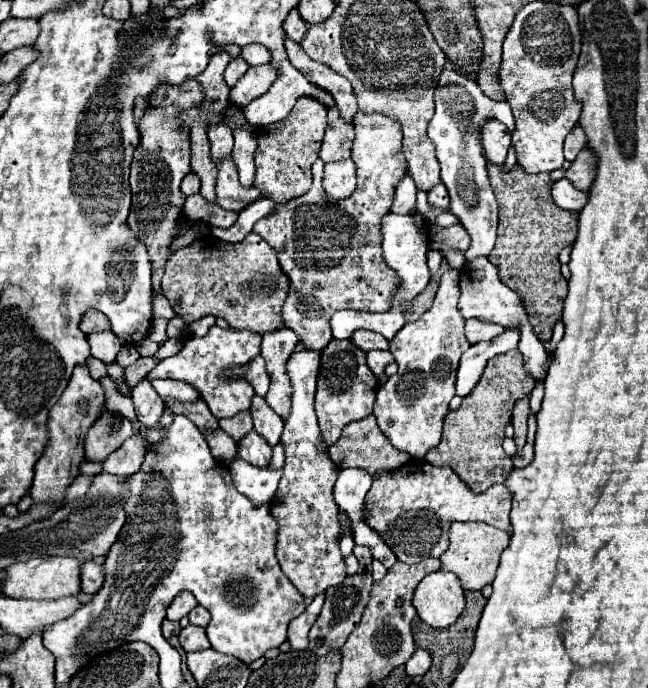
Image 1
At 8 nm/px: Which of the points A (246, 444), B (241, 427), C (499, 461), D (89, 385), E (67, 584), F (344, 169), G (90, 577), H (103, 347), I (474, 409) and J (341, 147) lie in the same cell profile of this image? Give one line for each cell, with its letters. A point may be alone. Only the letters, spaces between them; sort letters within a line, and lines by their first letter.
A
B
C I
D
E
F
G
H
J

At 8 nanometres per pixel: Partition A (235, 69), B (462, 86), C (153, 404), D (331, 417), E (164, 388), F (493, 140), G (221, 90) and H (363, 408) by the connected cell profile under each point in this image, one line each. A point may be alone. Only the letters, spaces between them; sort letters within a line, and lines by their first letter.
A
B
C
D H
E
F
G

